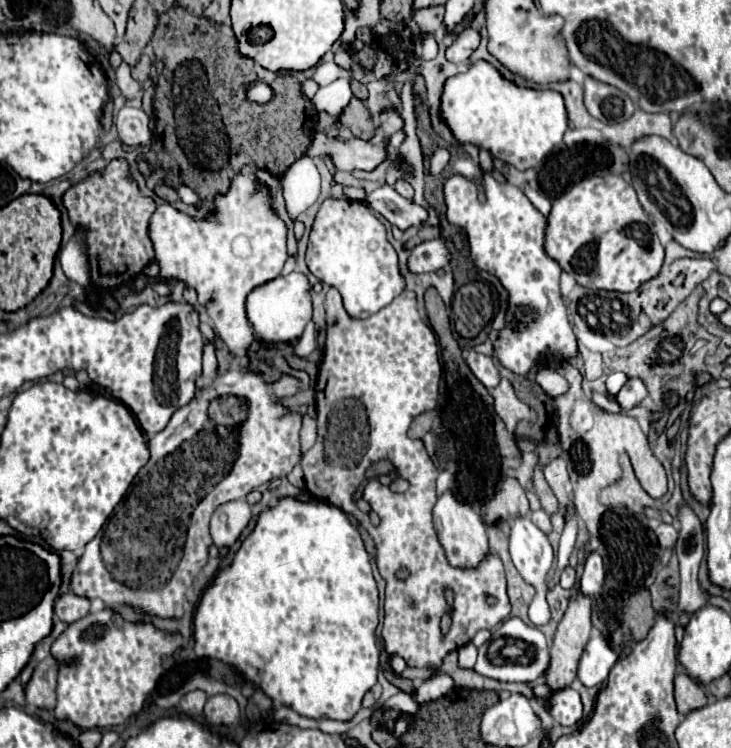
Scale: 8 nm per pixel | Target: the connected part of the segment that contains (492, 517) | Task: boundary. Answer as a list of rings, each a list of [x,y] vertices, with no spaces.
[[[504,477],[496,495],[482,505],[482,519],[484,523],[492,525],[498,519],[514,519],[520,513],[528,513],[526,493],[514,477]]]

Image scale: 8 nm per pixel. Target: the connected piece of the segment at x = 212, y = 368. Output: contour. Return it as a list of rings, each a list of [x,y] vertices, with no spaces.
[[[206,343],[206,345],[204,345],[202,371],[204,371],[206,377],[214,377],[214,375],[216,375],[216,369],[218,369],[218,363],[216,363],[216,355],[214,355],[214,345],[212,345],[212,343]]]

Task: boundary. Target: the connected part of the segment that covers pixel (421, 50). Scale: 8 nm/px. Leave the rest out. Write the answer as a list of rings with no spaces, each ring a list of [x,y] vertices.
[[[428,35],[428,37],[424,37],[422,43],[414,43],[414,45],[412,45],[412,51],[414,51],[422,61],[428,61],[428,59],[436,57],[438,45],[436,45],[436,41]]]

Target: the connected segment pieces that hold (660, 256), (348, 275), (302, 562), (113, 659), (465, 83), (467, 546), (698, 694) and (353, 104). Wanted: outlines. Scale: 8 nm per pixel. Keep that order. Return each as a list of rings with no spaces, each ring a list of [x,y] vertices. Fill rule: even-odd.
[[[620,175],[584,179],[558,197],[548,215],[544,249],[576,283],[620,293],[634,291],[656,277],[664,261],[664,247],[652,233],[652,219]]]
[[[326,199],[316,215],[312,225],[306,265],[312,275],[316,275],[322,283],[336,287],[344,299],[344,309],[352,319],[368,319],[382,307],[386,307],[394,297],[404,291],[404,281],[398,273],[398,257],[394,247],[386,241],[384,225],[372,215],[372,209],[362,201],[336,201]]]
[[[284,497],[276,507],[270,507],[258,515],[254,531],[242,541],[240,549],[234,555],[234,561],[222,569],[212,585],[206,587],[206,591],[200,597],[200,603],[196,607],[194,615],[194,653],[198,659],[212,657],[222,663],[230,663],[236,667],[246,679],[254,683],[256,689],[264,691],[272,701],[294,709],[298,715],[304,715],[308,719],[338,719],[348,721],[354,717],[354,713],[360,709],[362,697],[366,691],[370,691],[378,681],[378,669],[380,669],[380,649],[376,643],[376,629],[378,629],[378,587],[372,575],[370,557],[362,543],[362,537],[358,529],[348,521],[346,513],[334,505],[328,503],[300,503],[292,497]]]
[[[102,609],[70,623],[54,641],[52,655],[62,663],[78,657],[80,663],[76,667],[64,665],[58,673],[56,719],[72,721],[82,729],[122,725],[128,717],[142,711],[162,677],[162,661],[182,647],[184,637],[180,633],[166,633],[152,623],[126,623],[112,609]],[[86,715],[98,721],[76,721],[86,719]]]
[[[476,61],[466,73],[450,77],[444,85],[440,111],[460,143],[474,143],[520,171],[536,167],[568,131],[564,97],[552,89],[530,89],[508,81],[488,61]]]
[[[444,491],[434,505],[434,529],[448,555],[448,561],[456,567],[478,565],[490,551],[488,537],[486,537],[486,525],[482,523],[480,515],[470,505],[458,501],[452,491]]]
[[[678,673],[674,679],[674,697],[676,697],[676,705],[678,705],[678,713],[686,715],[692,709],[704,707],[708,703],[706,693],[702,691],[702,687],[692,681],[686,673]]]
[[[352,97],[348,107],[342,111],[340,115],[340,123],[352,131],[354,137],[358,139],[364,139],[364,141],[370,141],[374,137],[374,123],[372,123],[372,115],[368,113],[366,105],[358,99],[358,97]]]

